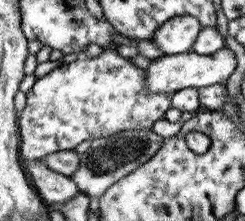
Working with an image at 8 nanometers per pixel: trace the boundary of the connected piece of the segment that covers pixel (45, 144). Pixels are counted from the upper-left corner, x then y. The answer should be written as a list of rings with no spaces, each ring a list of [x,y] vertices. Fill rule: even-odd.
[[[104,49],[97,57],[86,57],[81,55],[80,58],[74,62],[64,63],[59,67],[54,68],[48,74],[35,81],[35,84],[31,87],[29,92],[26,92],[26,105],[25,108],[19,113],[19,128],[21,129],[22,135],[22,155],[26,162],[44,159],[47,155],[53,155],[54,152],[59,151],[73,151],[74,148],[85,142],[85,140],[95,141],[97,138],[103,136],[109,136],[123,132],[124,130],[143,130],[144,128],[152,128],[153,124],[160,118],[165,117],[165,112],[169,110],[169,96],[167,94],[155,94],[150,91],[147,86],[146,70],[137,66],[133,63],[132,59],[128,59],[123,55],[120,55],[115,49]]]

